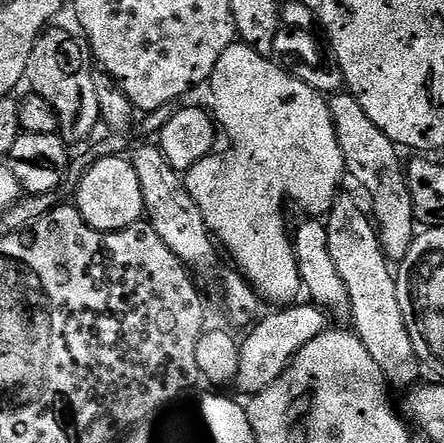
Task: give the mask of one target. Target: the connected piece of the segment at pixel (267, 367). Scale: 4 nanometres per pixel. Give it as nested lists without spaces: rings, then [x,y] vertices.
[[[288,304],[283,308],[273,309],[276,310],[273,314],[266,315],[267,313],[265,313],[251,327],[253,330],[242,338],[238,376],[234,386],[235,389],[240,389],[244,396],[255,396],[261,394],[266,388],[270,388],[270,384],[274,384],[274,380],[278,380],[278,376],[282,376],[282,372],[286,372],[286,368],[292,363],[292,357],[302,348],[306,348],[306,344],[310,344],[310,340],[314,340],[314,336],[329,329],[329,315],[319,306],[315,304],[300,305]]]

